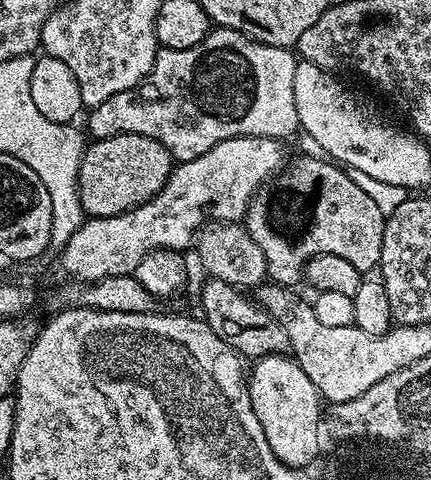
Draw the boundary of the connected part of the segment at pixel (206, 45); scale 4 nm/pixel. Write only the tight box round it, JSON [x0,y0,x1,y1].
[87,27,300,162]

